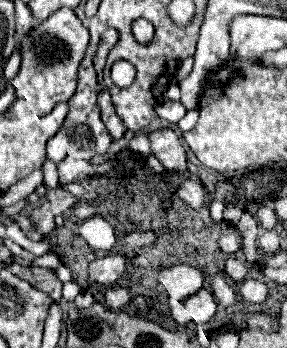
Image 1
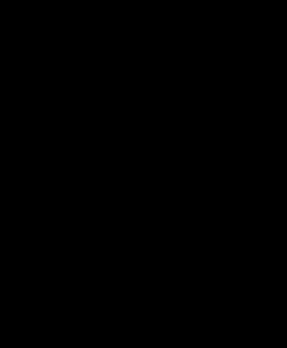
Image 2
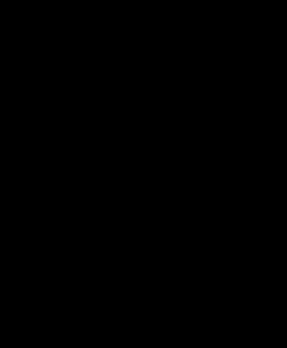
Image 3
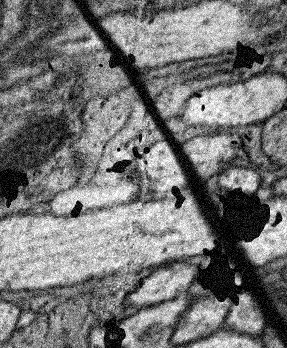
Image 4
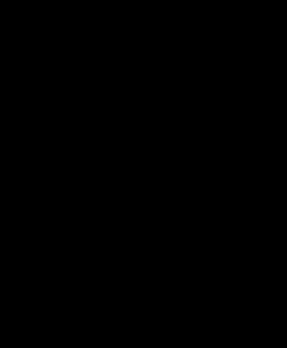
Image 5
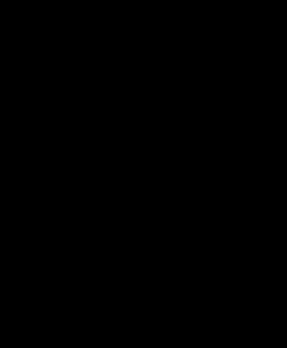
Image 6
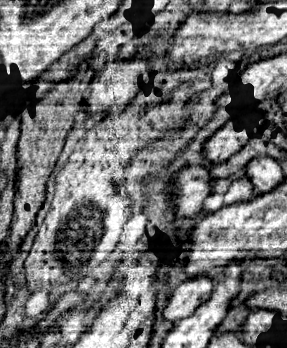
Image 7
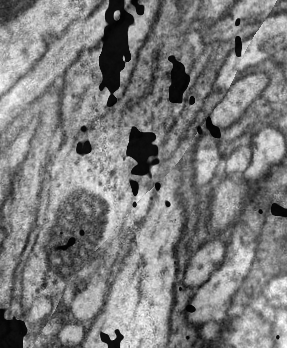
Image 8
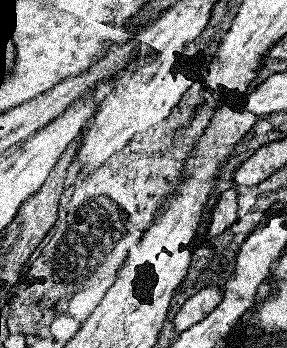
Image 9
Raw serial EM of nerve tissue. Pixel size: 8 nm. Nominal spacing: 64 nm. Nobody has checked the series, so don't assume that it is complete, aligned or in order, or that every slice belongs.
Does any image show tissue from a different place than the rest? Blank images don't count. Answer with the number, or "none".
1

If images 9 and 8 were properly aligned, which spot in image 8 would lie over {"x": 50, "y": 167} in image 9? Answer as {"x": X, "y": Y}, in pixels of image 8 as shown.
{"x": 22, "y": 171}

